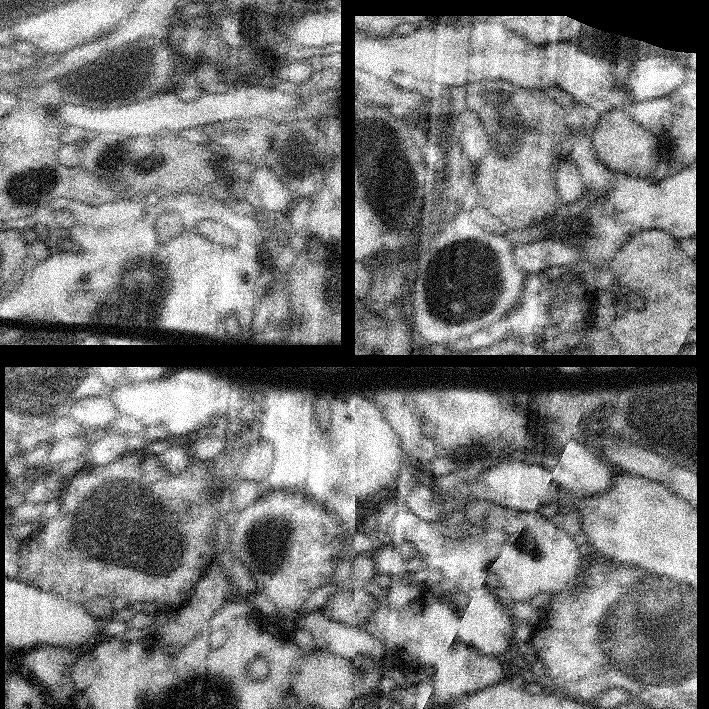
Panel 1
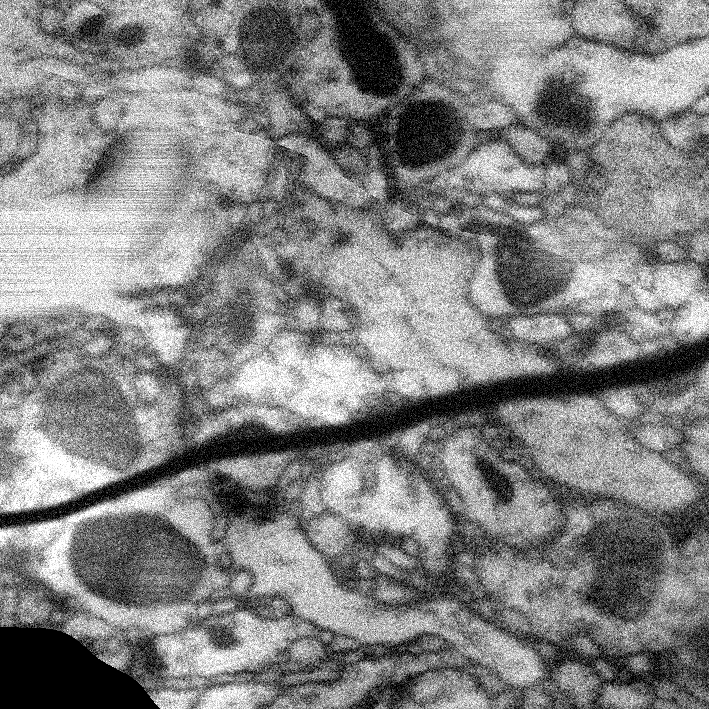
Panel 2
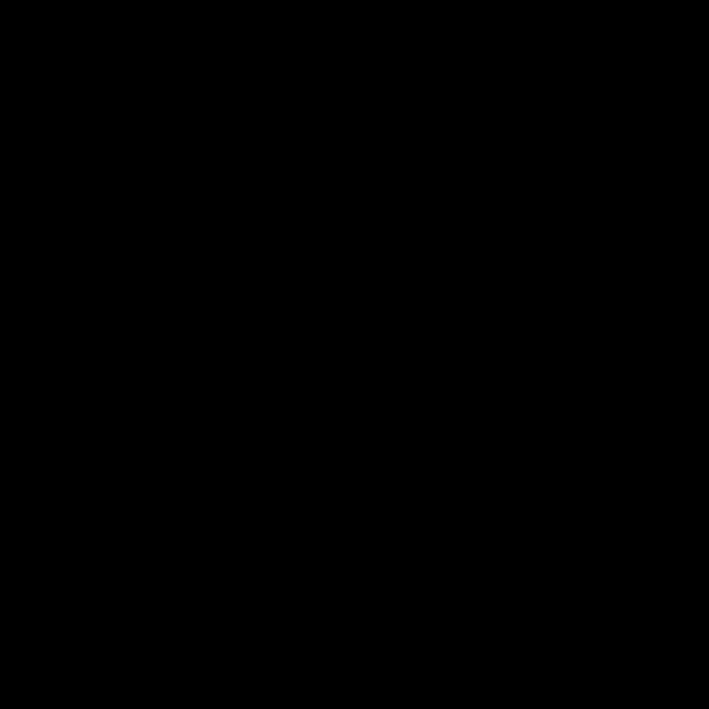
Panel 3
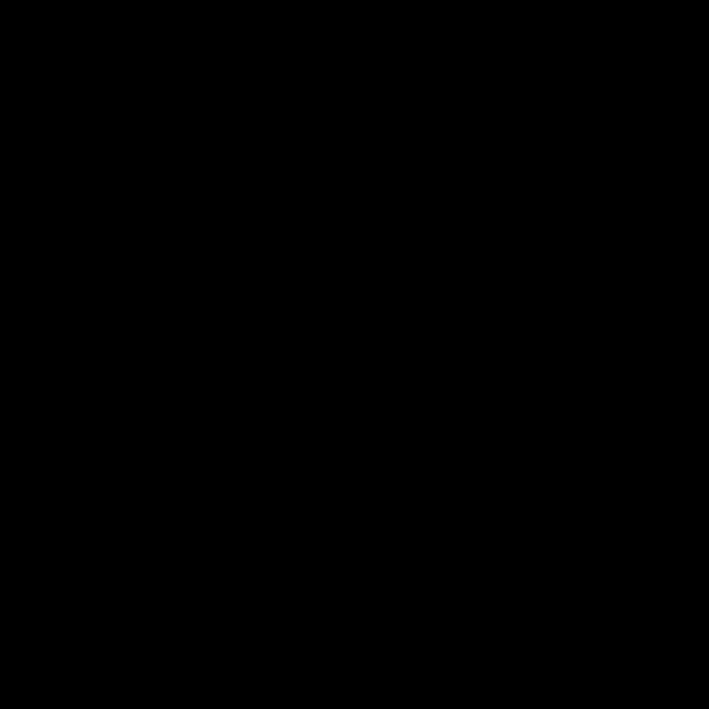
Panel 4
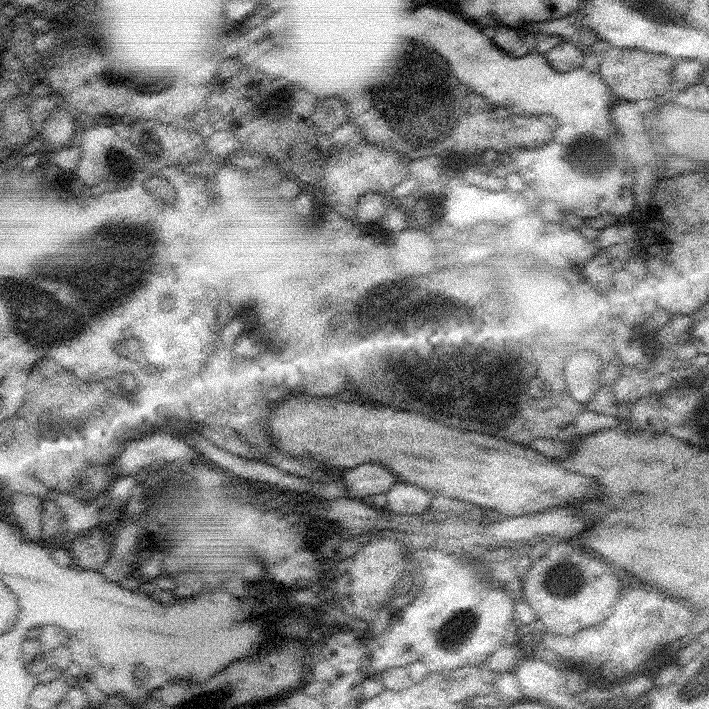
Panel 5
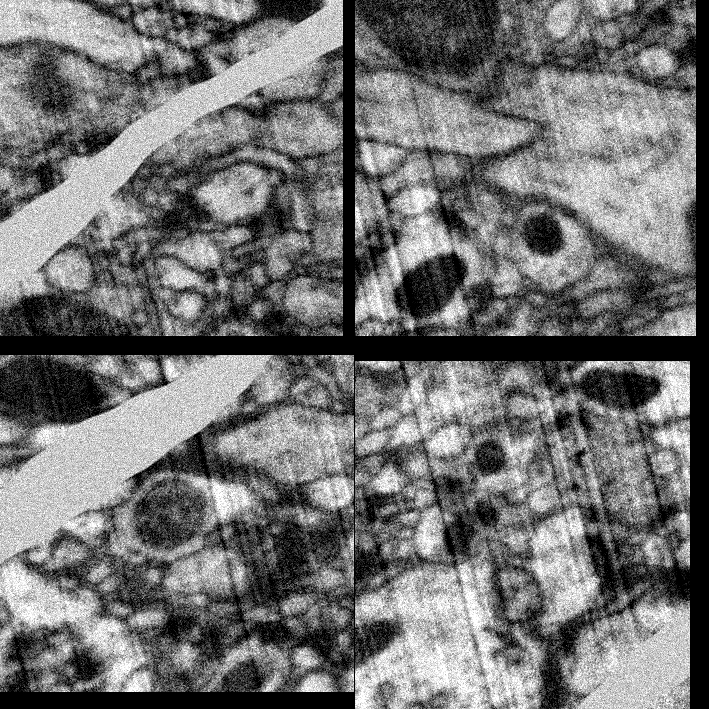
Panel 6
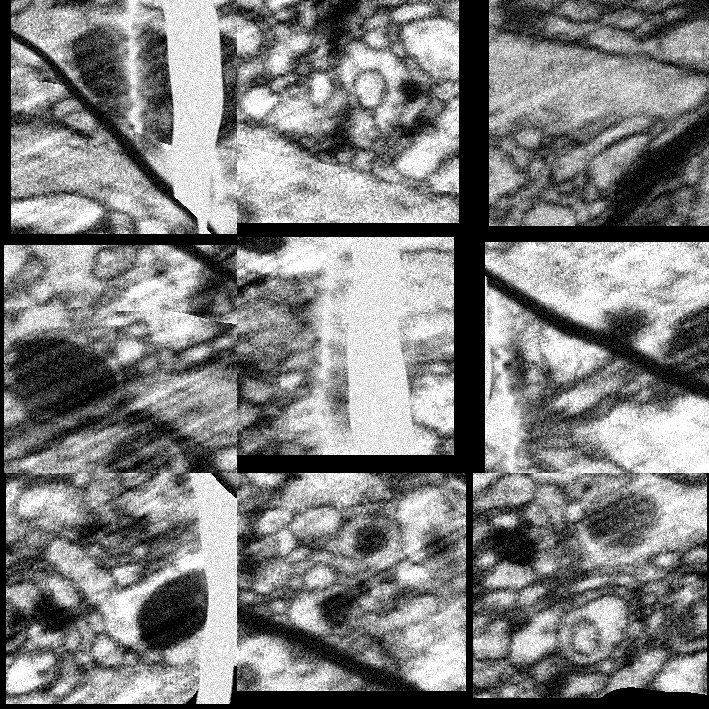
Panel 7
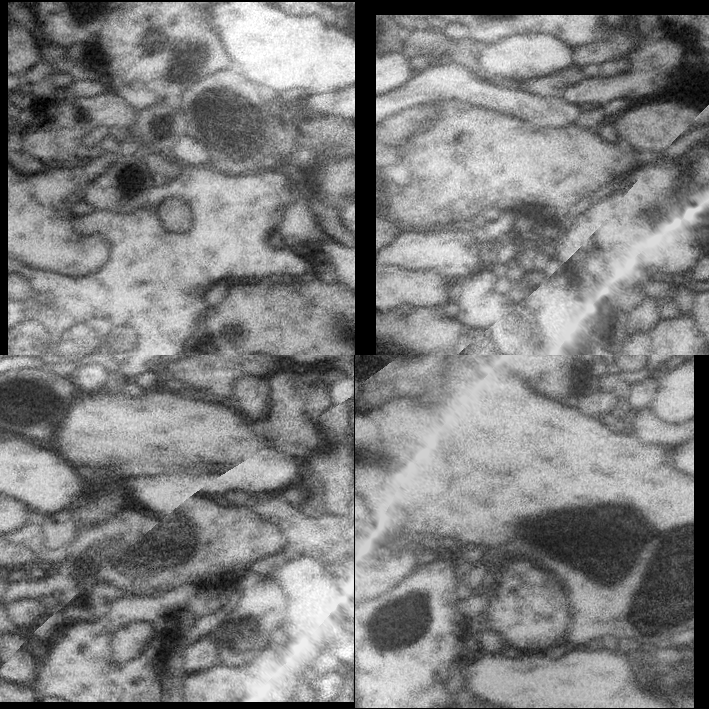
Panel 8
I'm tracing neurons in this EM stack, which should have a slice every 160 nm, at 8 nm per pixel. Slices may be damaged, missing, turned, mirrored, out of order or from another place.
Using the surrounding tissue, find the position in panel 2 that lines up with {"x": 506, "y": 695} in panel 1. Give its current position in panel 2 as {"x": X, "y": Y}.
{"x": 453, "y": 615}

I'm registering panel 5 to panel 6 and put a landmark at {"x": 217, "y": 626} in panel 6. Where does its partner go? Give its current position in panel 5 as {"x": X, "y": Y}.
{"x": 228, "y": 619}

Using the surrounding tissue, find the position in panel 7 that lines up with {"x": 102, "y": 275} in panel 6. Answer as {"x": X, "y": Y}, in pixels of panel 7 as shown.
{"x": 439, "y": 449}

